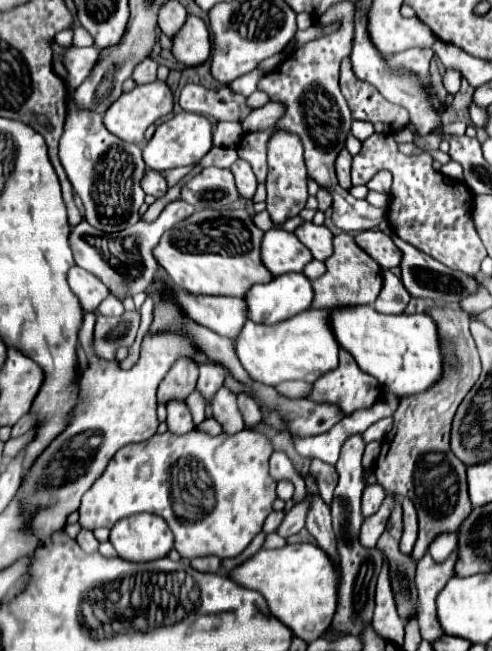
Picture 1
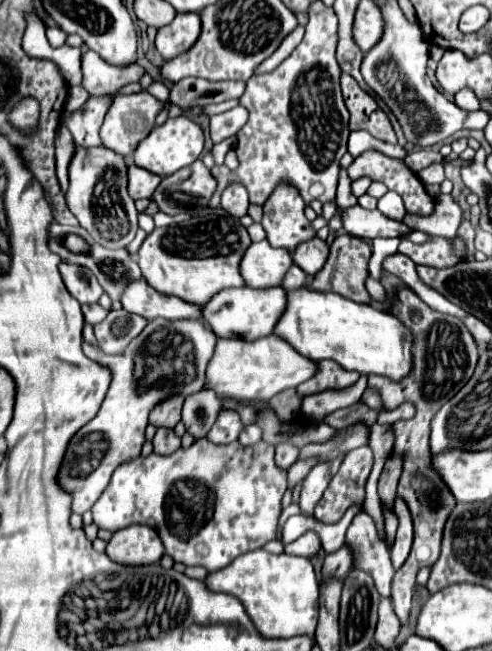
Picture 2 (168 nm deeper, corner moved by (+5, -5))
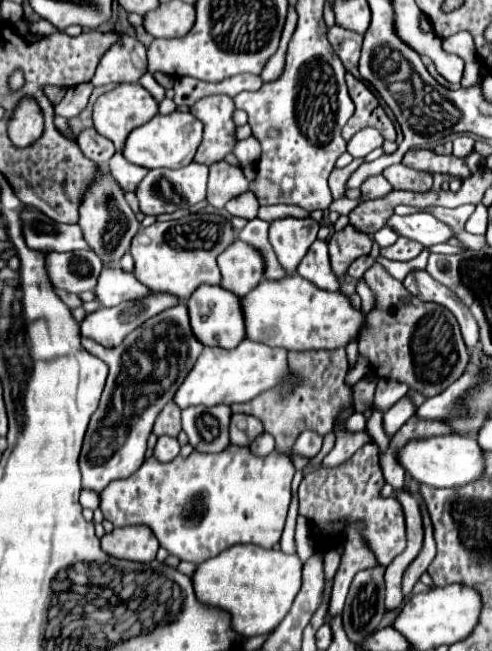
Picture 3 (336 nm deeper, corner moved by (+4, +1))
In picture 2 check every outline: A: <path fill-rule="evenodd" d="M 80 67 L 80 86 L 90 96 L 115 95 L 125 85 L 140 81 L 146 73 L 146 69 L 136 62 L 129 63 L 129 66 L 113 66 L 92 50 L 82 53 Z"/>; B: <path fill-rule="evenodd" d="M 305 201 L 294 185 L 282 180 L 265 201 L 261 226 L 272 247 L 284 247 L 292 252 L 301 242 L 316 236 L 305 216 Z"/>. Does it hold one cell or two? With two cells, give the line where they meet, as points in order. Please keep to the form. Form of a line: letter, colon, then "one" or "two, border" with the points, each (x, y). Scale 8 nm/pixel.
A: one
B: one

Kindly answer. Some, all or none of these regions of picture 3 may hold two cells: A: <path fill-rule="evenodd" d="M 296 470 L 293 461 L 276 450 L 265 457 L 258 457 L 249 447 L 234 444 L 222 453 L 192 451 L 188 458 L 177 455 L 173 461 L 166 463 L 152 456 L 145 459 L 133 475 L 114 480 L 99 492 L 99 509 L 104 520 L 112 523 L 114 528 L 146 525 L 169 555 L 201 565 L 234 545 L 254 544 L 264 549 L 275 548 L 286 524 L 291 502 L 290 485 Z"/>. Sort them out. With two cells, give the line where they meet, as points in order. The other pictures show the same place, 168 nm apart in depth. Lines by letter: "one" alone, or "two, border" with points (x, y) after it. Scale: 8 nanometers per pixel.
A: one

